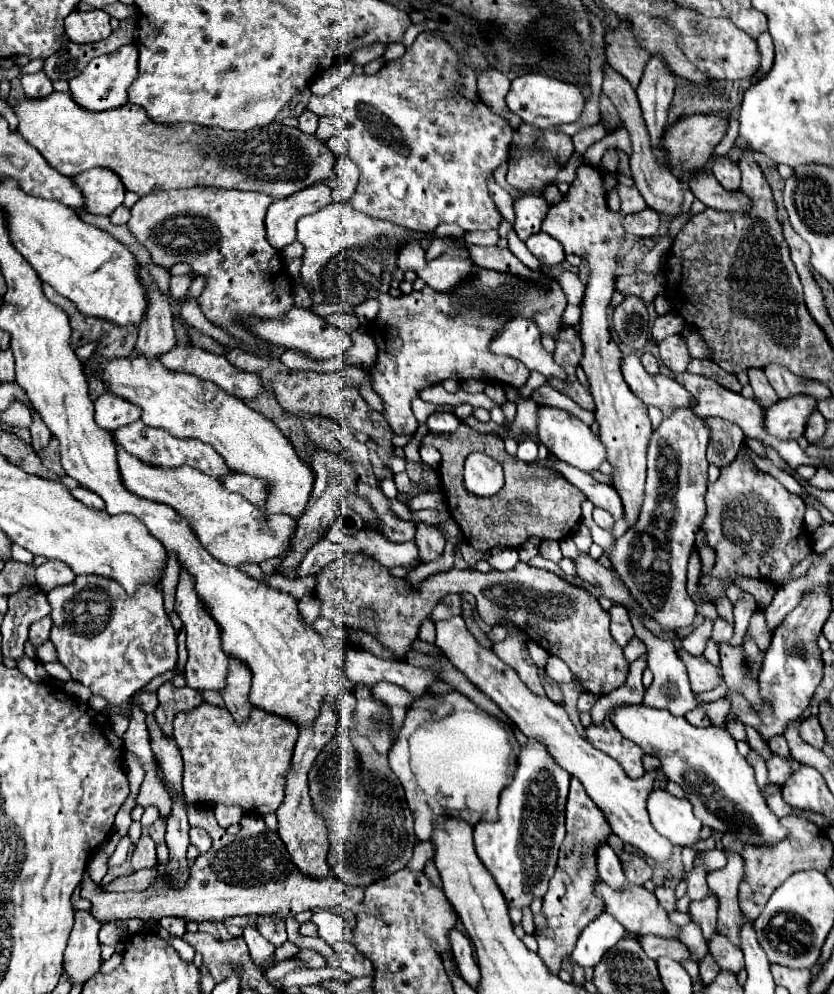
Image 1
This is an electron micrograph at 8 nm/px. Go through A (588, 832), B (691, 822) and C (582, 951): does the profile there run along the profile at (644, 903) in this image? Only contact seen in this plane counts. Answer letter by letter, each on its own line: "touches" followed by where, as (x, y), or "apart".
A: touches (597, 896)
B: apart
C: touches (616, 920)

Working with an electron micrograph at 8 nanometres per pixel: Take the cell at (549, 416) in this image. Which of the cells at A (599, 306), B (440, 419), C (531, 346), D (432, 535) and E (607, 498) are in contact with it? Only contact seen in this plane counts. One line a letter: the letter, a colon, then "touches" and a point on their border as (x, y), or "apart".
A: touches (604, 447)
B: apart
C: apart
D: apart
E: touches (569, 463)

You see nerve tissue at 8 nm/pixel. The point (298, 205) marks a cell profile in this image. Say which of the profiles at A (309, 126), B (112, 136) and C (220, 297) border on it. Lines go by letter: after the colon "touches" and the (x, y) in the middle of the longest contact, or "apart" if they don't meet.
A: apart
B: touches (304, 188)
C: touches (265, 230)

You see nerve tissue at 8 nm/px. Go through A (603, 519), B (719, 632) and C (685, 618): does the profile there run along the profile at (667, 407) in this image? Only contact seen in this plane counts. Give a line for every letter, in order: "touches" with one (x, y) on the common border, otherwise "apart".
A: apart
B: apart
C: touches (676, 409)

